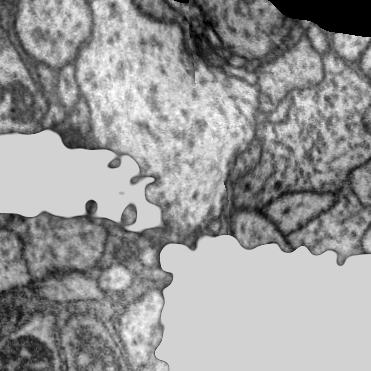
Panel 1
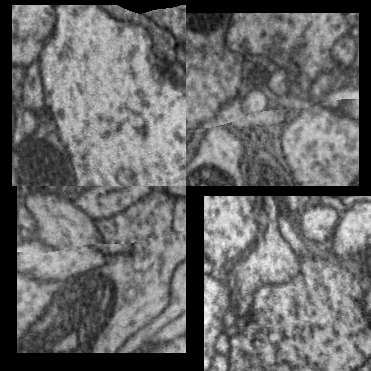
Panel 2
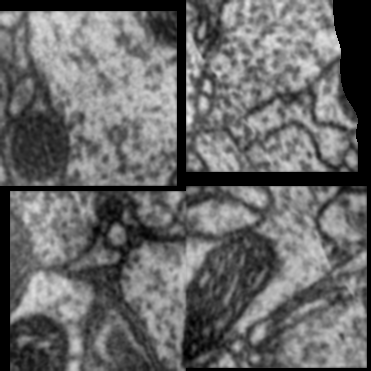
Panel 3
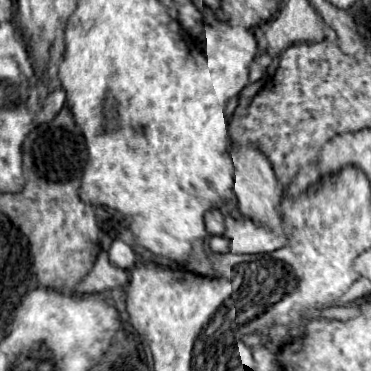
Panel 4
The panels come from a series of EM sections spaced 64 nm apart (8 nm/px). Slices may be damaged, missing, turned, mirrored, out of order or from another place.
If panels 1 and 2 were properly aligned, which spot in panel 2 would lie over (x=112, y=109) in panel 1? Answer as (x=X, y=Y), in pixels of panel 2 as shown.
(x=79, y=113)

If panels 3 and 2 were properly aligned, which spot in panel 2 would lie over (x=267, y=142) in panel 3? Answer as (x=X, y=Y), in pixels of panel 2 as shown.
(x=121, y=214)

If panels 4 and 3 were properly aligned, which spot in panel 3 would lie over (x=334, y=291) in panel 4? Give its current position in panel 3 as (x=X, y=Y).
(x=317, y=272)

